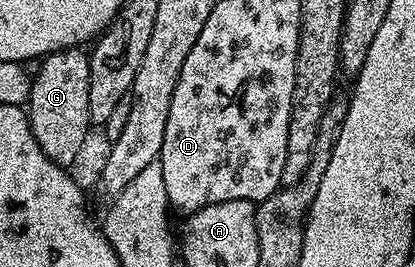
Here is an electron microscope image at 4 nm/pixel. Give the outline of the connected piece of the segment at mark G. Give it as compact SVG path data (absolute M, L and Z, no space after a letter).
M79 48L49 53L32 77L27 101L29 128L49 160L67 168L74 162L85 134L90 130L90 66L88 55Z

